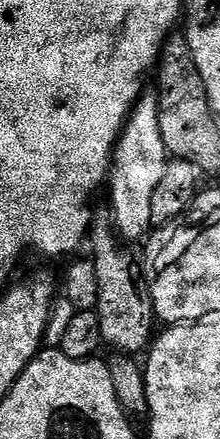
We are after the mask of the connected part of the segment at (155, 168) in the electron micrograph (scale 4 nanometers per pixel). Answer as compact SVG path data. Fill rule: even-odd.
M143 94L131 110L126 125L122 127L122 134L114 145L108 177L109 211L112 213L112 223L123 241L142 240L152 232L152 197L156 195L156 186L160 186L160 178L164 178L167 163L164 134L160 134L158 97L154 94Z

